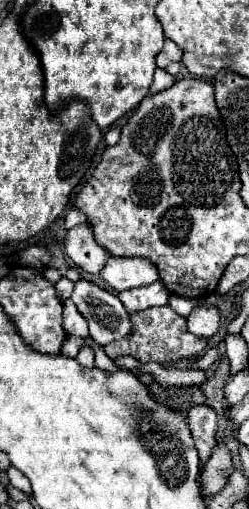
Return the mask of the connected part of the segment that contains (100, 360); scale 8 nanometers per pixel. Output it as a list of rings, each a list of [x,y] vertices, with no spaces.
[[[99,347],[99,349],[95,349],[95,367],[99,367],[99,369],[103,369],[105,373],[109,371],[109,373],[115,373],[119,367],[105,355],[105,351],[103,351],[103,347]]]

